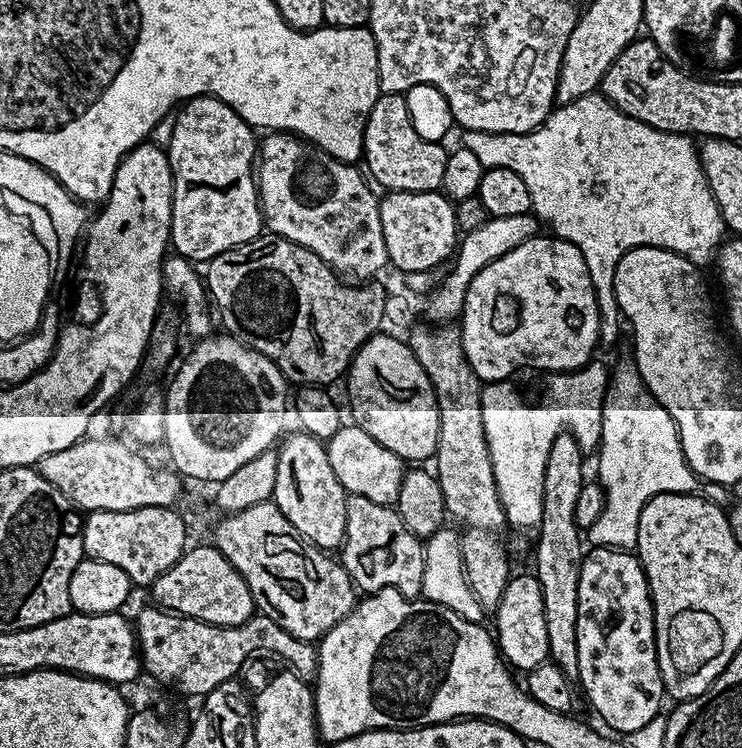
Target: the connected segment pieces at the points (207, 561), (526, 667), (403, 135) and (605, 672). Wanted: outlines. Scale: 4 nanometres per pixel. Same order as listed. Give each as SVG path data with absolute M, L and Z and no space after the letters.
M215 546L189 547L183 556L150 586L159 607L178 616L189 616L225 628L244 624L254 615L252 595L242 574L231 565Z
M534 574L528 576L513 575L508 581L506 590L502 590L502 598L494 610L496 628L494 639L501 657L513 669L521 668L527 674L534 666L545 663L549 659L550 641L546 638L546 614L542 611L542 586Z
M385 91L377 95L364 127L363 163L370 166L370 174L382 182L385 190L394 192L434 192L440 188L442 174L446 174L449 149L418 134L416 121L401 93Z
M593 547L585 555L582 562L582 570L578 578L578 684L584 687L592 708L613 728L616 732L640 732L660 712L660 703L666 700L664 683L660 677L660 667L656 657L656 627L654 626L654 614L652 613L652 598L648 595L648 579L640 565L640 558L635 551L622 548Z

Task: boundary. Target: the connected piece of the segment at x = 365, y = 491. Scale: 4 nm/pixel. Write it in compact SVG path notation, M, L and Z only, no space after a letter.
M342 426L326 442L330 466L334 466L334 475L342 482L349 496L365 496L370 502L389 506L395 505L398 490L402 490L402 478L406 471L405 461L398 454L386 450L366 430L355 426Z

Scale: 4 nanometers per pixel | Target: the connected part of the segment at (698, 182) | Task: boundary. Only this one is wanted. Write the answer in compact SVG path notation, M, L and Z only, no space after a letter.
M599 91L553 107L544 123L533 132L494 134L467 130L463 135L462 147L475 154L484 168L514 170L526 182L526 190L530 190L532 212L545 225L552 224L551 231L560 239L582 250L598 302L601 349L612 347L618 340L620 324L622 328L613 288L614 270L631 248L665 248L685 256L694 265L703 266L713 259L722 243L718 202L714 202L706 182L697 145L687 135L663 132L622 114Z

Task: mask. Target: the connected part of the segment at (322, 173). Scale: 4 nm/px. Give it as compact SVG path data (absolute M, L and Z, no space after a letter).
M269 131L265 136L268 137L265 140L263 137L258 144L254 175L256 190L260 193L260 212L264 216L267 231L298 246L306 246L337 274L357 276L360 282L379 277L376 275L390 264L386 242L382 238L380 202L377 193L367 188L366 182L362 182L359 167L343 164L330 153L291 132Z

